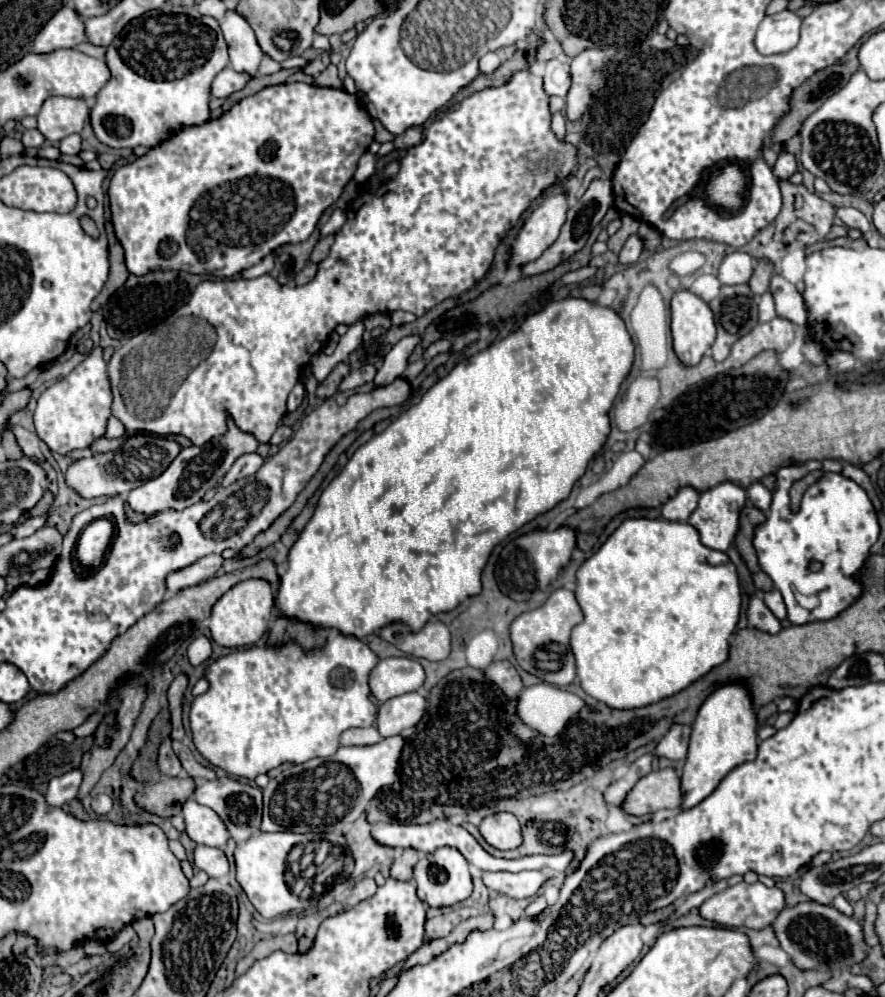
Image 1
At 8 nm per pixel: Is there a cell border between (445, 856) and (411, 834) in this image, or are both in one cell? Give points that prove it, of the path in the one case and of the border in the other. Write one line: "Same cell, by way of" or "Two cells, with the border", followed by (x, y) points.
Two cells, with the border (420, 855), (432, 853), (432, 851), (440, 847), (453, 847), (462, 853), (473, 869)

